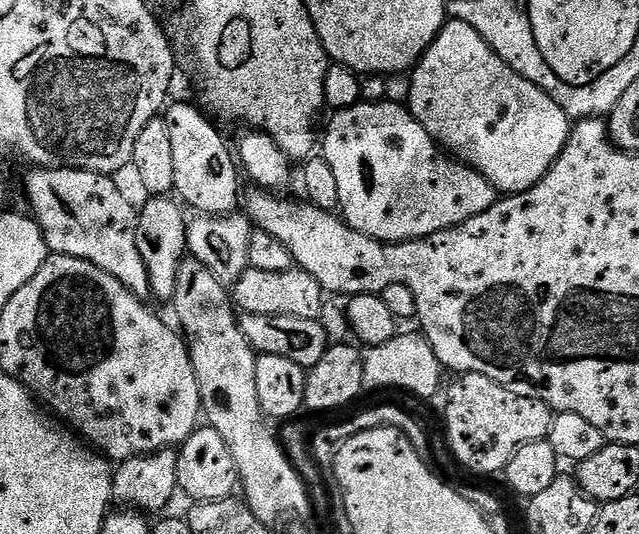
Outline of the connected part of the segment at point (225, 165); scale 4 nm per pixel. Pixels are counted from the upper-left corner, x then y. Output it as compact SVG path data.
M173 103L166 108L165 118L169 125L169 141L173 148L174 194L188 208L191 206L193 210L200 211L203 214L200 216L203 217L227 215L235 210L238 212L241 207L241 171L232 148L231 151L227 148L222 133L193 104Z

